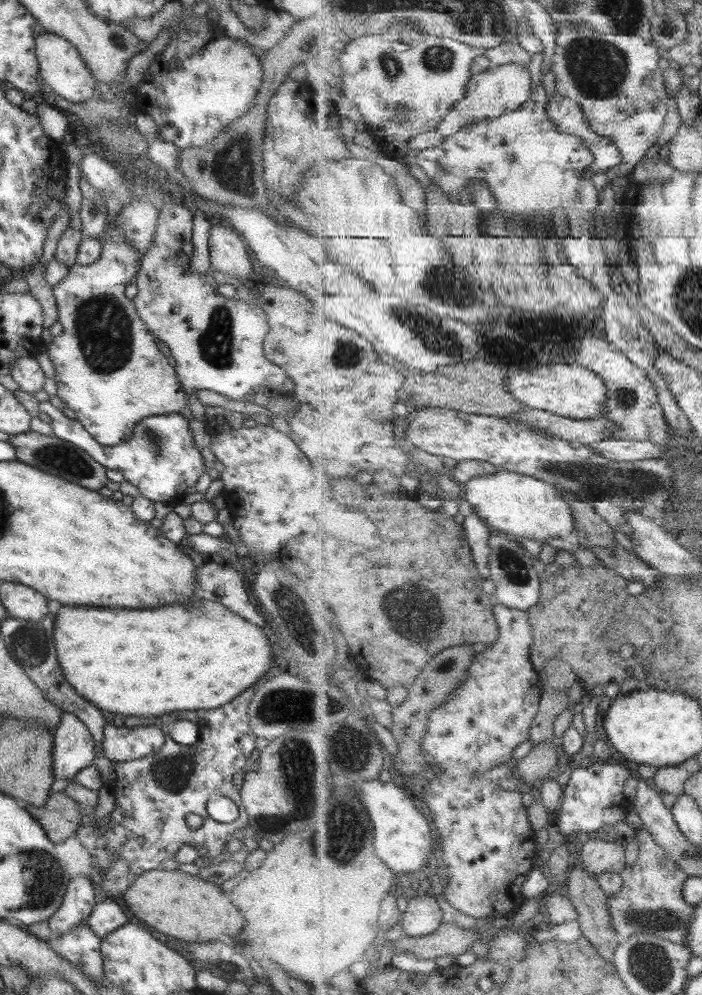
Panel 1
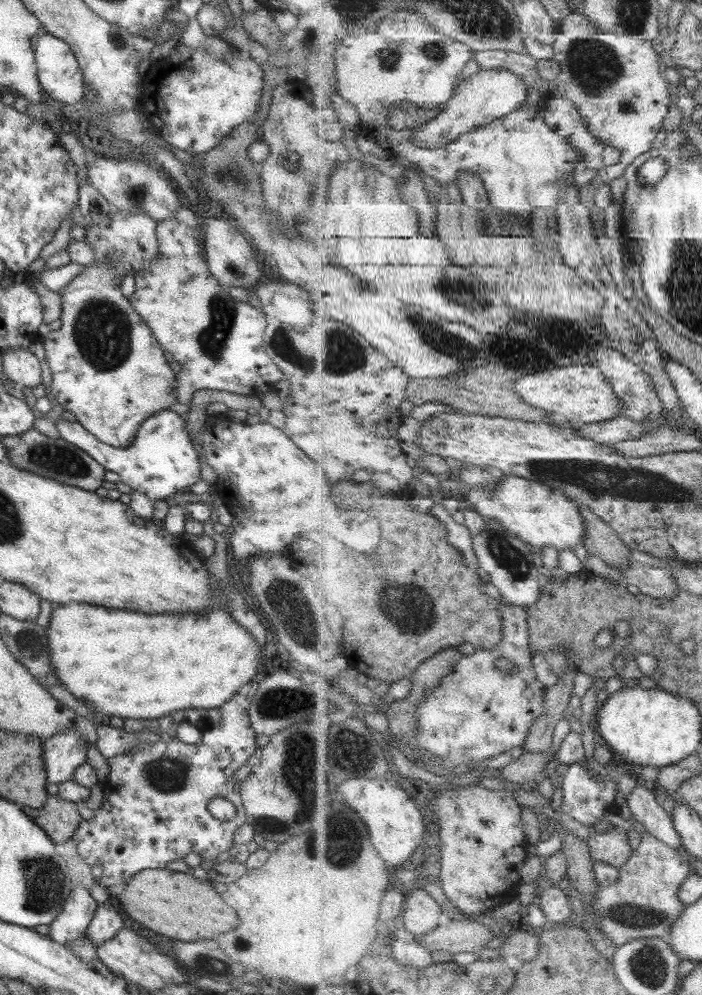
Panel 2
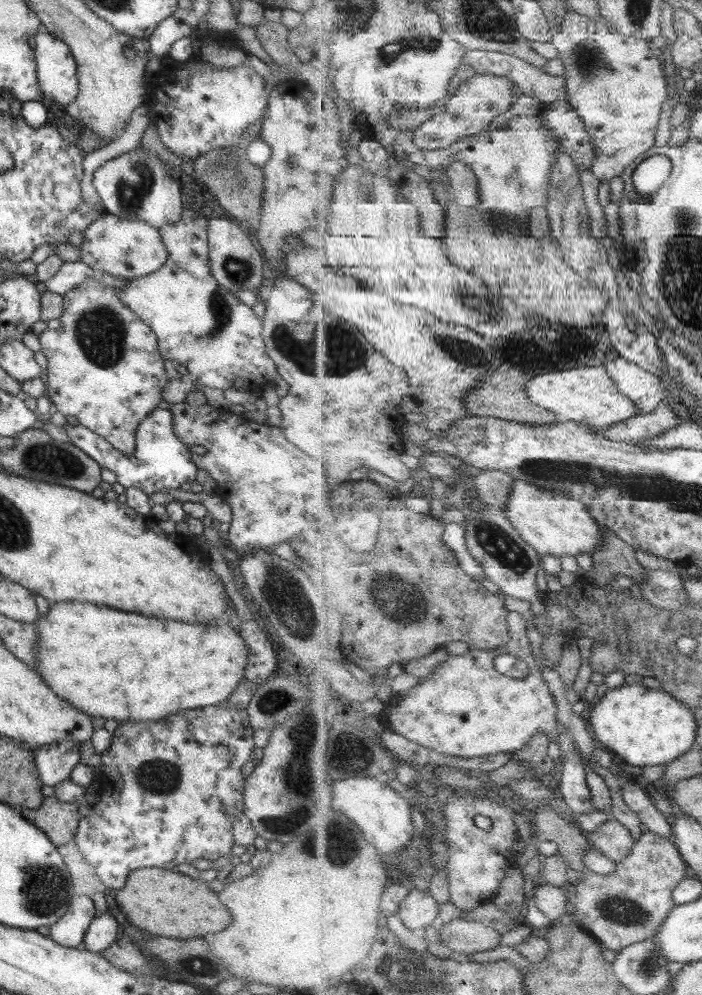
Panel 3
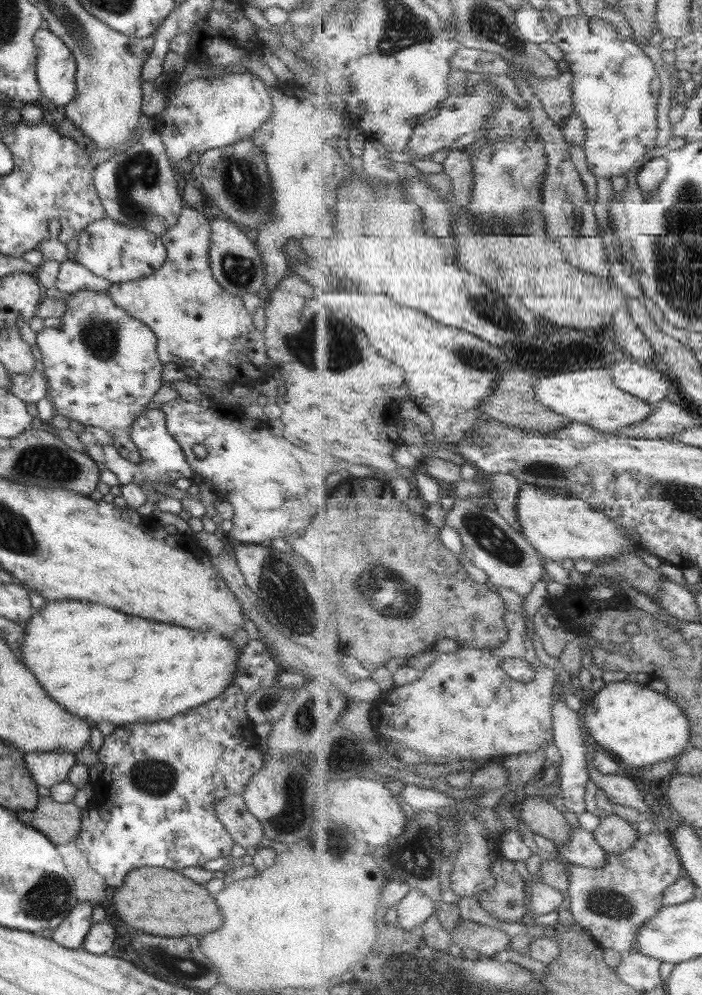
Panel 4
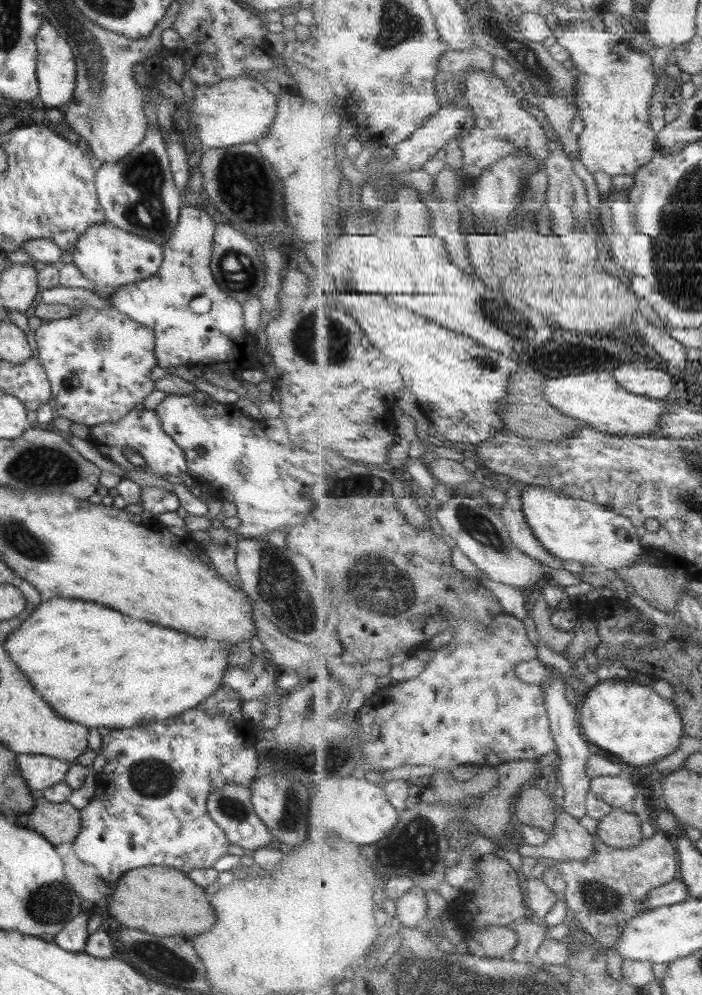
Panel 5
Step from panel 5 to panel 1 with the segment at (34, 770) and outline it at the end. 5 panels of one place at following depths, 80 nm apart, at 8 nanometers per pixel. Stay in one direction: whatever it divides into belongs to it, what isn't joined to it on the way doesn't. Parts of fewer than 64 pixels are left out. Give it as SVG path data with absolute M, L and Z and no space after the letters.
M63 712L52 732L52 773L55 779L71 781L75 773L92 764L93 739L85 725L71 713Z

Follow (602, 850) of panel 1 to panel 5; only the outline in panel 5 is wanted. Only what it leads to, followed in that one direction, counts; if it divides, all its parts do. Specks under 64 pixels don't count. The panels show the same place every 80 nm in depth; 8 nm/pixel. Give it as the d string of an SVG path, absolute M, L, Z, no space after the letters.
M627 807L615 808L599 821L595 836L606 845L630 849L644 839L644 822Z

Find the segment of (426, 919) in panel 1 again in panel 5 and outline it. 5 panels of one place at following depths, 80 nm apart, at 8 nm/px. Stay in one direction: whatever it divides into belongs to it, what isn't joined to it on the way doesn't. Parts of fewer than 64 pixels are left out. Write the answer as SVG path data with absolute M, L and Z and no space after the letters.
M416 884L396 900L396 907L396 918L406 927L422 927L423 918L429 914L424 888Z

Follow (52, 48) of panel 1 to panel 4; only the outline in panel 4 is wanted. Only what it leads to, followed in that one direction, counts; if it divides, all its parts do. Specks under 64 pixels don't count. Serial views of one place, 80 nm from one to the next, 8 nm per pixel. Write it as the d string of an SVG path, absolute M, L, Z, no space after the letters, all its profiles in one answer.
M41 27L33 35L36 55L36 80L41 97L53 106L63 108L75 96L74 75L76 65L67 49L57 36Z

